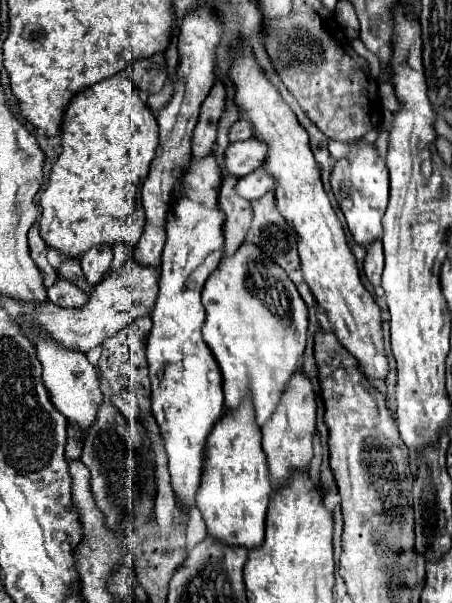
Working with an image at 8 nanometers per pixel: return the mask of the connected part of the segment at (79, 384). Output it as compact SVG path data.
M37 338L33 340L33 344L37 348L39 362L43 364L43 382L47 386L47 390L49 390L49 396L51 396L53 404L57 406L57 410L69 422L75 422L79 426L79 432L83 436L87 426L91 426L91 422L95 420L97 406L99 406L99 402L103 398L103 394L99 390L99 380L97 380L97 372L95 372L93 364L81 352L61 350L61 346L53 346L51 342L37 342Z

